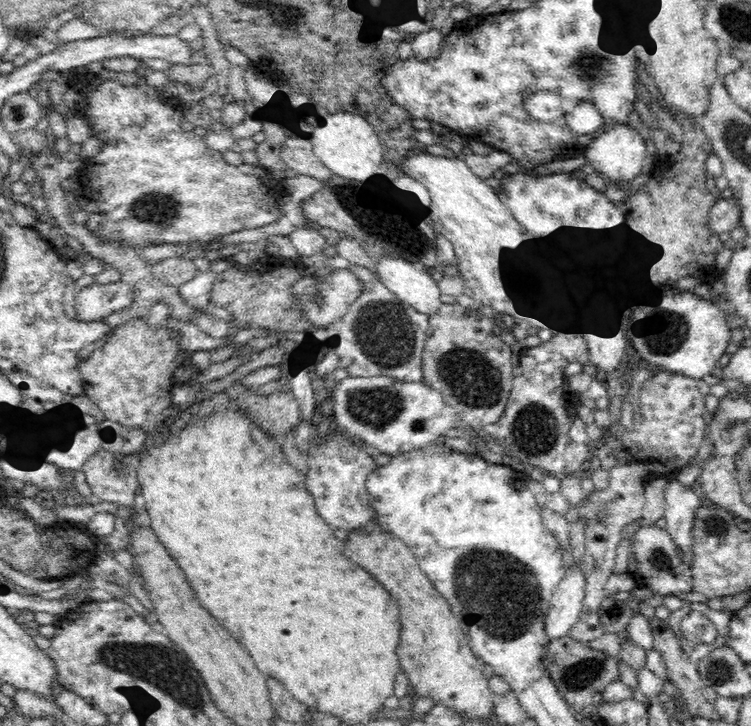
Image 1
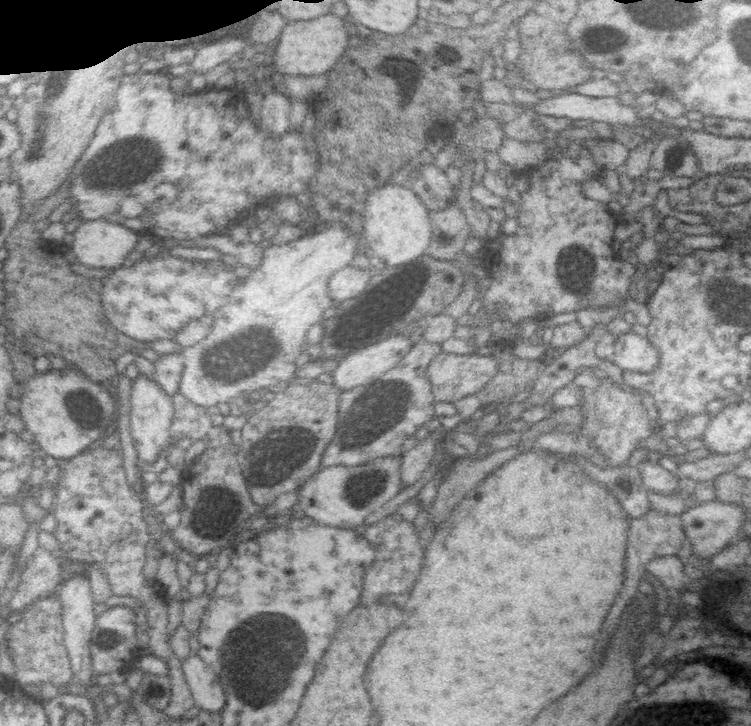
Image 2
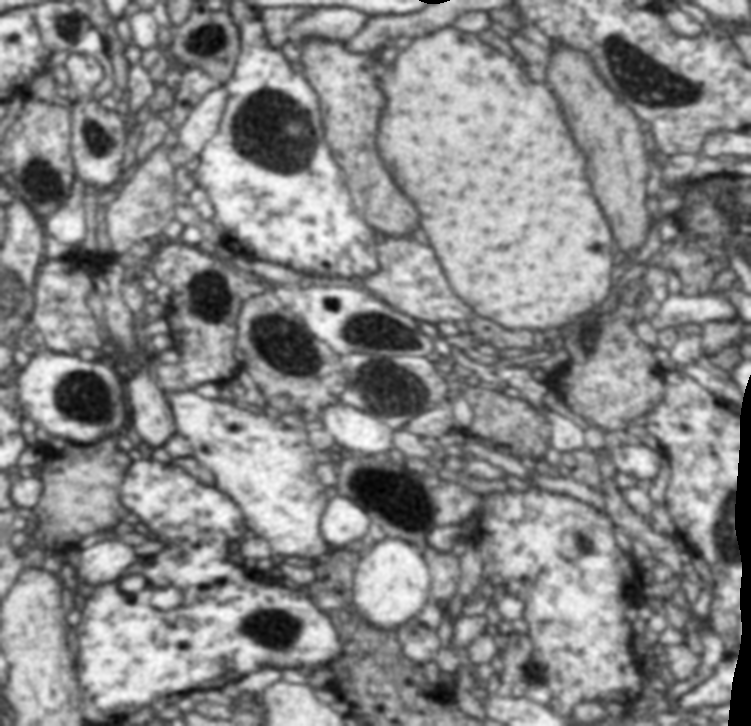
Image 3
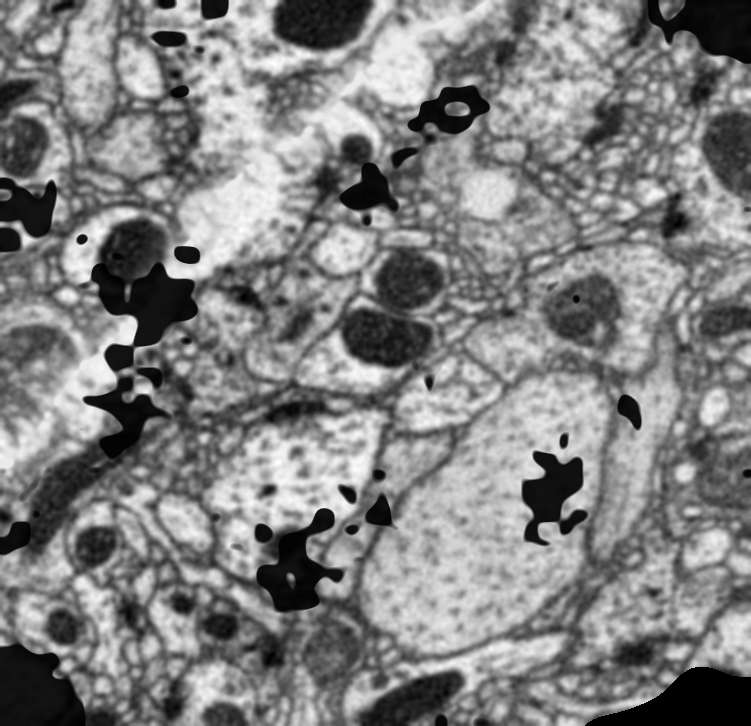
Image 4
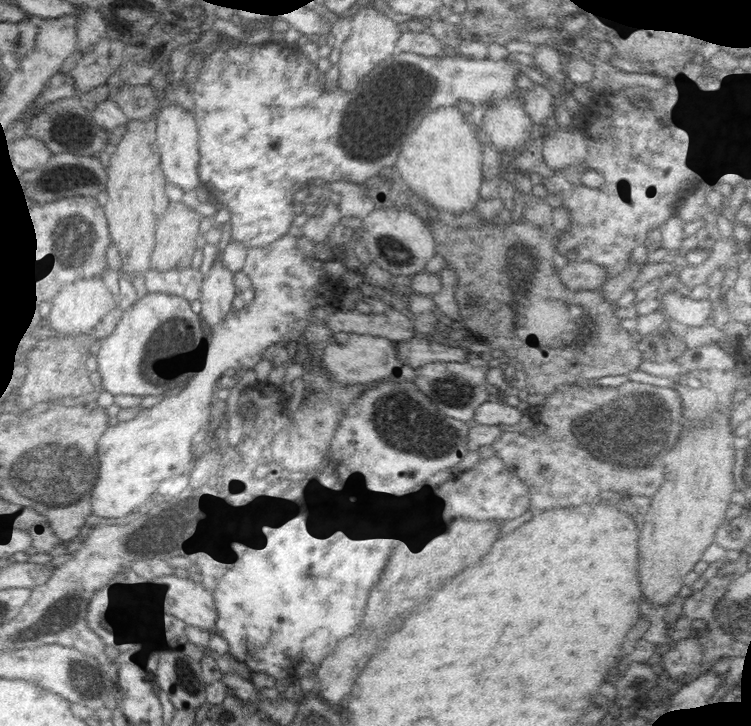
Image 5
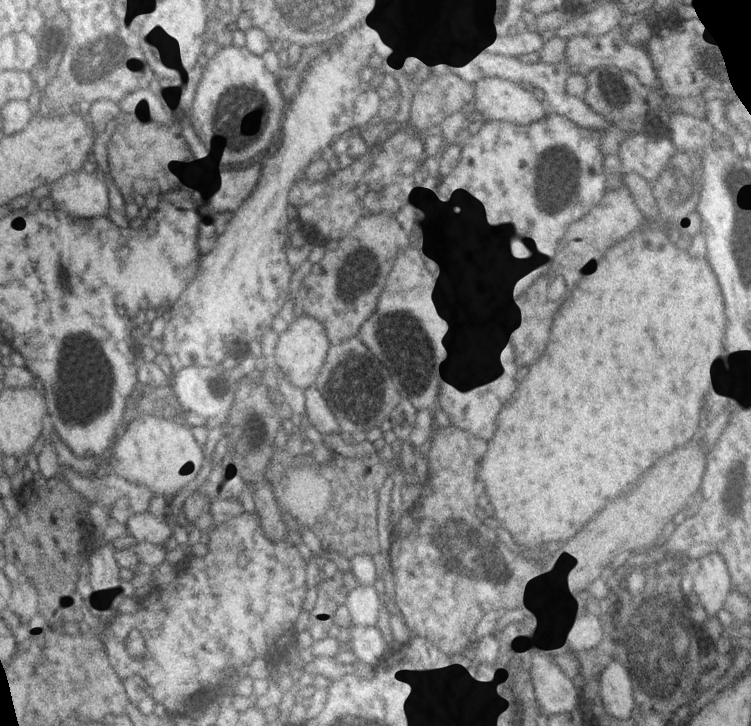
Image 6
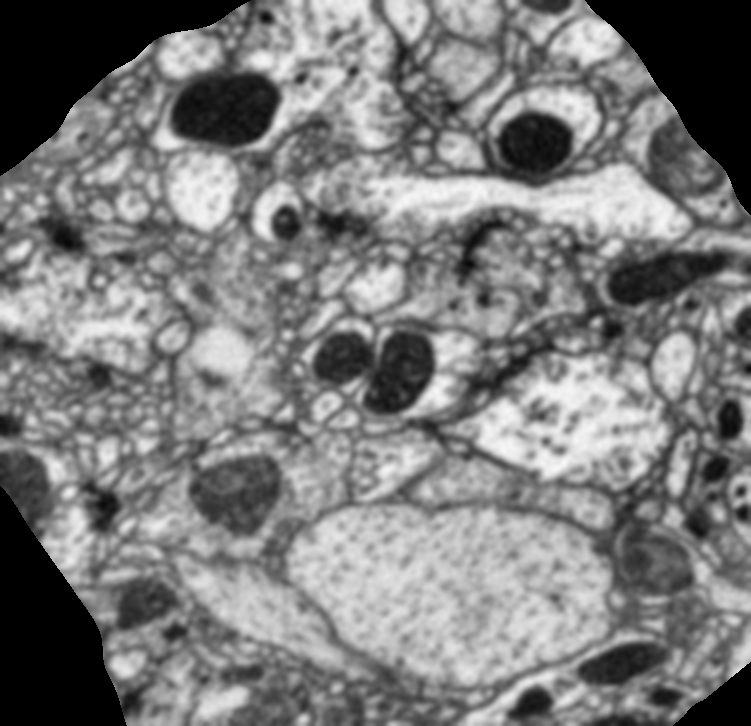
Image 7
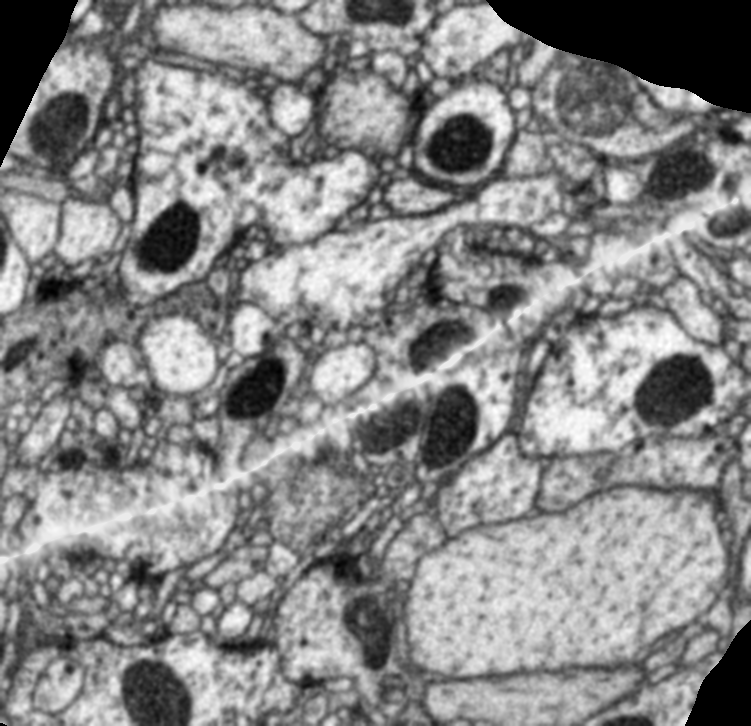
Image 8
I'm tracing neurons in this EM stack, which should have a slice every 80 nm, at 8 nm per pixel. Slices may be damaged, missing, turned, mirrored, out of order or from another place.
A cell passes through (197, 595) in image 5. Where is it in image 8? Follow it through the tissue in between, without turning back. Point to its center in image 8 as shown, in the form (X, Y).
(683, 295)

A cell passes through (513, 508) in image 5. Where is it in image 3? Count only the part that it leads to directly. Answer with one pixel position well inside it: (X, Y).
(411, 283)

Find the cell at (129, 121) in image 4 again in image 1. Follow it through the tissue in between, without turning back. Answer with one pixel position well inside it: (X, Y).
(669, 230)

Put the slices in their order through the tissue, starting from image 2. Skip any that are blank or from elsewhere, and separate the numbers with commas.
2, 1, 3, 8, 6, 4, 7, 5

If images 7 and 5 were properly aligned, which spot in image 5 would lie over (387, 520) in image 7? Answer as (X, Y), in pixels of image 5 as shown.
(518, 548)

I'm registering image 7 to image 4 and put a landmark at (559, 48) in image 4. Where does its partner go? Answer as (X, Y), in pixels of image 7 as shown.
(72, 296)

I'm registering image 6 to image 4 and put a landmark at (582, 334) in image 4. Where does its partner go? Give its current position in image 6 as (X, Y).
(468, 534)

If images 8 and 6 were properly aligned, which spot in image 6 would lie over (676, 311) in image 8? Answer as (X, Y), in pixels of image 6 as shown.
(506, 116)

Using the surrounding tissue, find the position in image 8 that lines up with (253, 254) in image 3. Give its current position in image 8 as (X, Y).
(561, 342)

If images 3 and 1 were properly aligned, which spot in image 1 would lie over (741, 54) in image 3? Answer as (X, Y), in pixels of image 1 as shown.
(82, 697)

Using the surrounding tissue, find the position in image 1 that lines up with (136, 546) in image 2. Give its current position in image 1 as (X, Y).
(619, 466)

